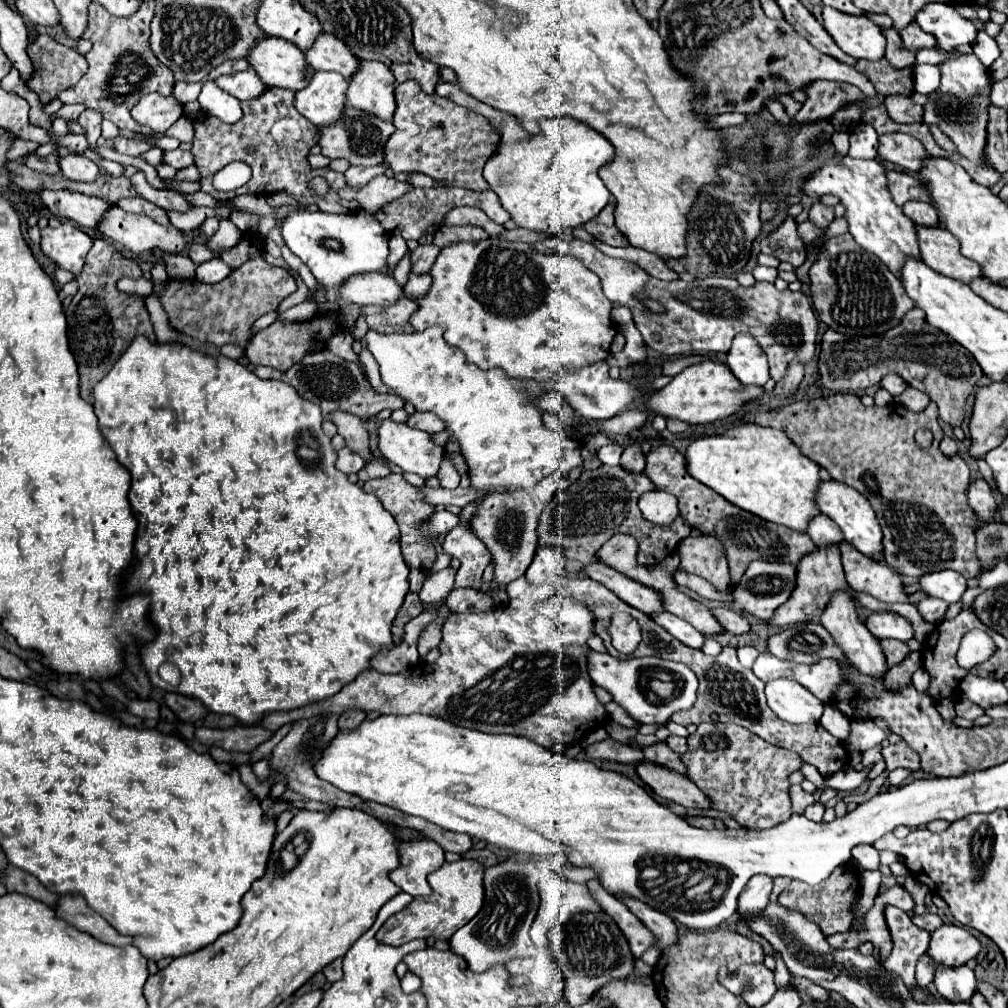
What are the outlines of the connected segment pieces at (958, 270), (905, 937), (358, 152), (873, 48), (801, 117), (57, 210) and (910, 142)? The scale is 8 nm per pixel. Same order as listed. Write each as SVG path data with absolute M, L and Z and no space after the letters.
M916 226L916 236L920 256L932 270L956 278L964 284L968 284L972 278L982 276L980 266L960 254L958 240L942 226Z
M886 906L884 918L892 936L892 954L884 962L880 962L880 966L888 972L896 972L910 992L926 990L918 988L914 978L914 966L918 956L928 950L930 934L914 926L910 922L910 916L896 906Z
M344 108L344 118L340 118L340 122L320 128L318 144L322 148L322 154L328 156L330 160L348 158L350 164L372 166L372 164L382 164L382 148L392 132L394 132L392 122L384 122L372 114L364 114L364 110Z
M824 6L822 10L824 28L832 36L832 40L846 54L864 60L880 60L884 56L884 36L880 26L864 16L844 14L836 8Z
M814 80L804 88L806 100L802 110L794 116L794 122L814 122L820 118L832 116L844 102L854 102L862 98L862 92L846 82L830 82L830 80Z
M40 190L38 196L54 216L68 218L88 228L96 228L104 210L110 208L110 204L104 202L102 198L86 196L82 192L72 190Z
M896 132L896 134L880 136L878 156L882 156L884 160L888 160L908 172L916 172L922 168L922 158L926 156L926 152L916 138Z

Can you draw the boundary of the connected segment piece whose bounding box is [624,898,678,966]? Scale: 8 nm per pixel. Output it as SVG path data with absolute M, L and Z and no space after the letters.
M624 898L624 904L630 908L630 912L634 916L638 916L638 920L654 934L656 942L654 946L650 946L640 960L644 960L648 966L654 966L658 962L658 958L664 954L666 948L672 948L678 942L678 928L672 922L672 918L668 918L666 914L660 914L658 910L650 910L650 906L646 906L640 900L634 898Z

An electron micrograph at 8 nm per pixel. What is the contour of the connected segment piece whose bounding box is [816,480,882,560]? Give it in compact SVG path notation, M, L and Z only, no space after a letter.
M822 480L816 488L816 504L818 504L822 514L832 518L840 526L846 542L850 542L856 550L860 550L862 554L866 554L874 560L880 558L880 554L882 554L882 530L880 530L880 524L876 520L876 514L870 506L868 498L864 498L858 490L852 490L848 484L842 484L836 480Z

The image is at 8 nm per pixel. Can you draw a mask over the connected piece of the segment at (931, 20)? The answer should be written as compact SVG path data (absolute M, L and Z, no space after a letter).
M928 4L920 14L916 14L920 28L938 40L938 48L948 50L956 44L966 44L964 34L977 34L972 20L962 18L950 4Z

